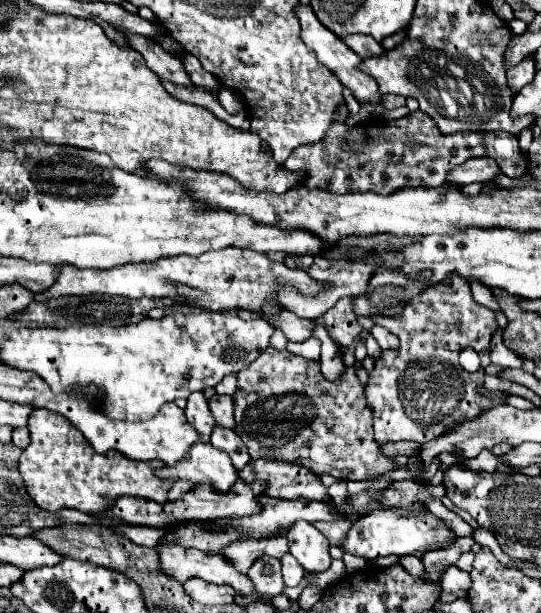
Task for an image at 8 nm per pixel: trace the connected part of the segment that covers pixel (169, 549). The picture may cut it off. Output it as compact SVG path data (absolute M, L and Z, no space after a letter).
M162 545L160 547L160 567L164 573L176 577L180 583L190 577L200 577L210 583L230 585L240 595L252 595L252 581L240 571L234 569L232 561L224 555L202 553L198 549L184 549L178 545Z

